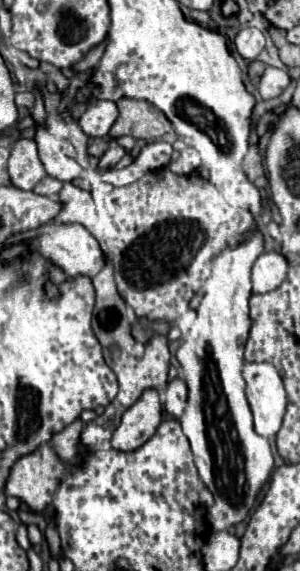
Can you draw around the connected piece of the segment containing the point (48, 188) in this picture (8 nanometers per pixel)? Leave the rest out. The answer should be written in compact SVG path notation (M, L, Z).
M46 176L46 178L34 188L34 192L36 192L36 194L42 194L42 196L56 196L56 194L62 190L62 186L64 186L64 182L60 182L60 180L52 178L52 176Z

